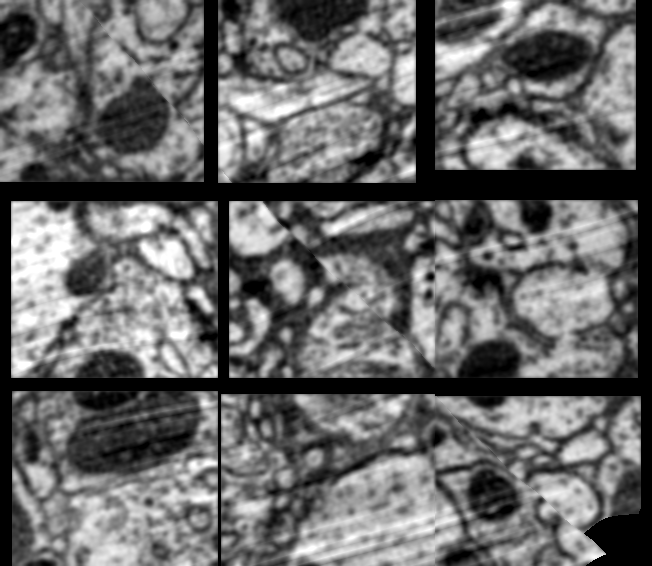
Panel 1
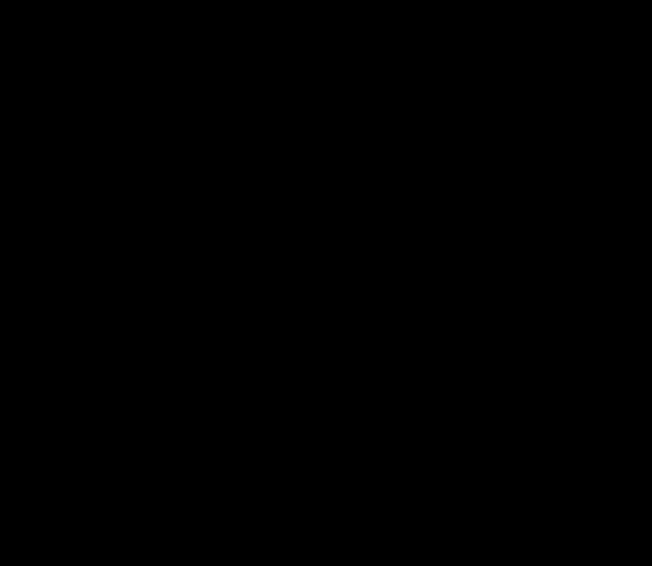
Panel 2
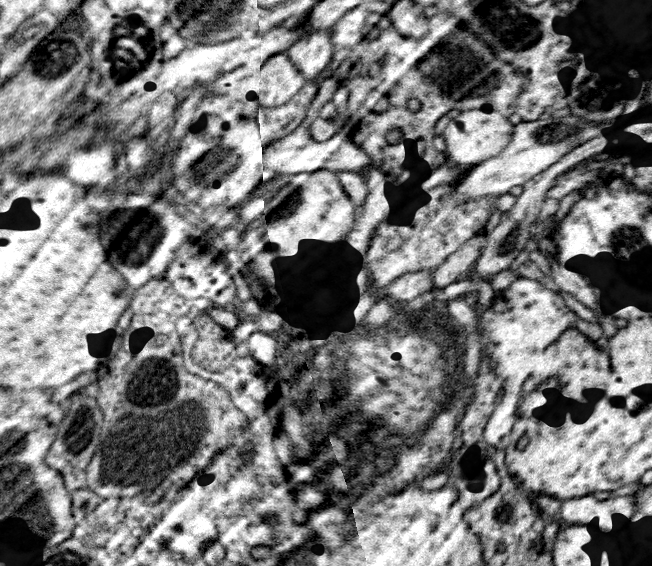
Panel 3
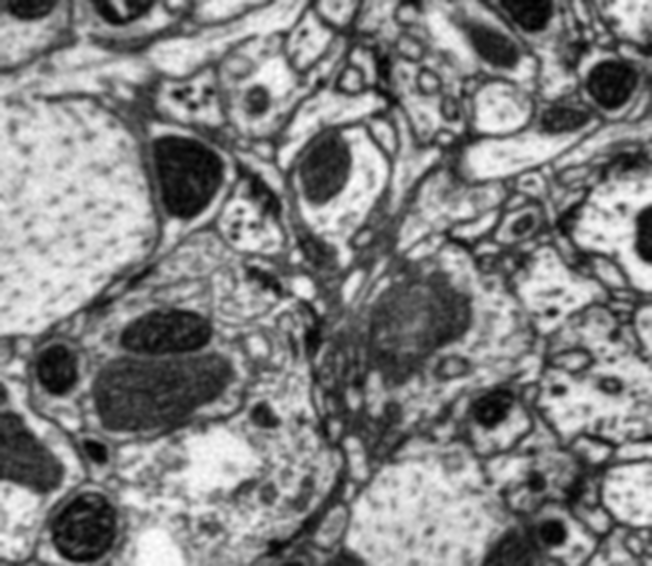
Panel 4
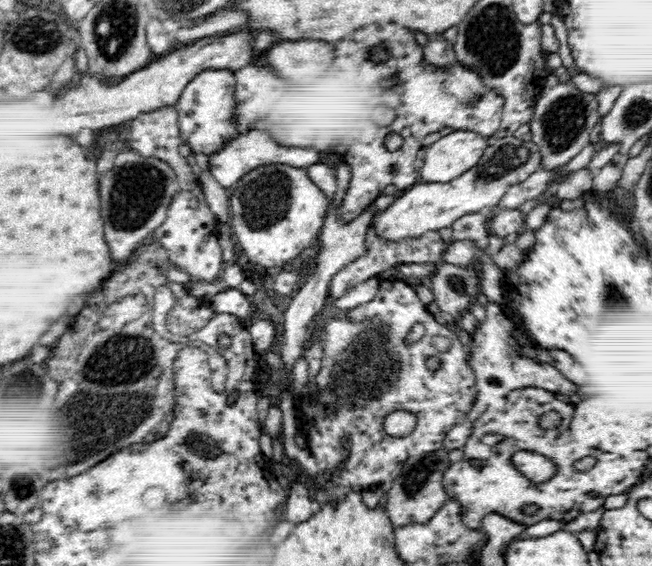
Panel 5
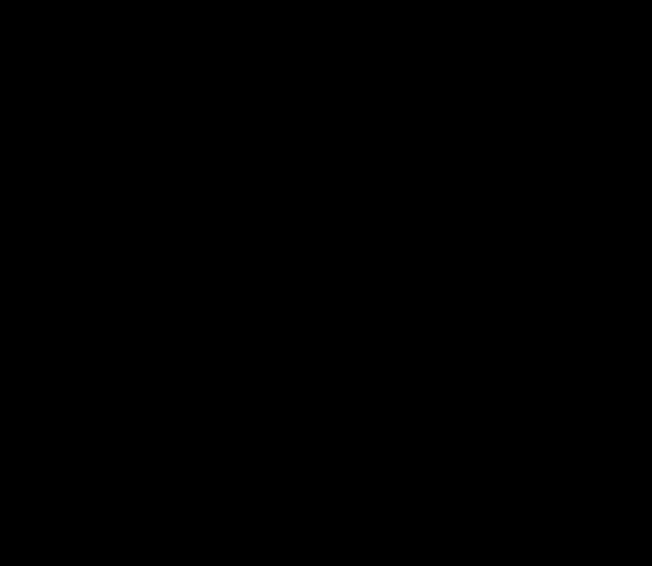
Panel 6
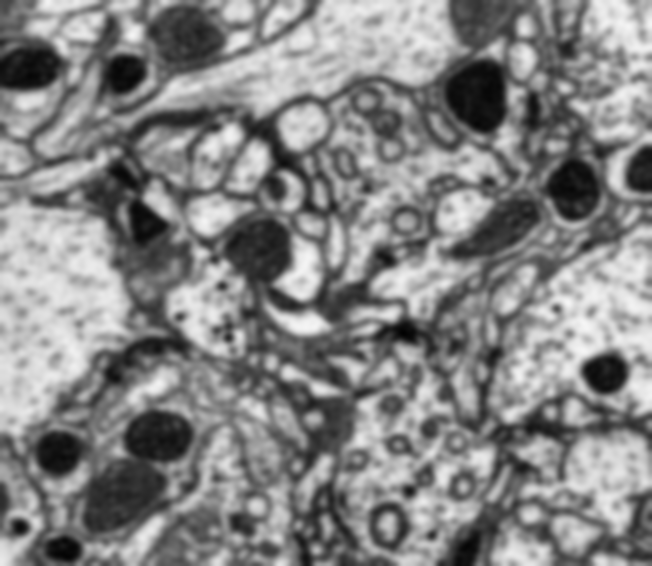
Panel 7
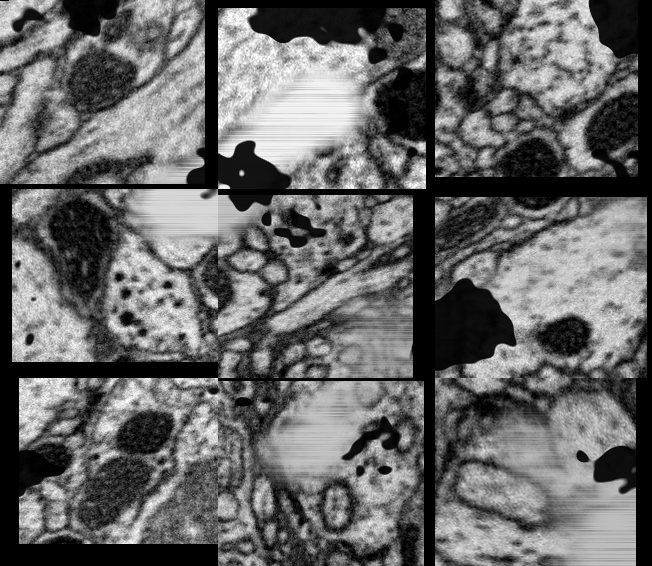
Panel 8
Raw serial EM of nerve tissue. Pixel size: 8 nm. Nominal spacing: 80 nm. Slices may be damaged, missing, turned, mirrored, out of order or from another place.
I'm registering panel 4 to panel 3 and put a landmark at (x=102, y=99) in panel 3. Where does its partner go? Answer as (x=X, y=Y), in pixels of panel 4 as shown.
(x=94, y=35)

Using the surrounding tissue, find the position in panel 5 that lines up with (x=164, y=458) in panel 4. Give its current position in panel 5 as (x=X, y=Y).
(x=87, y=492)

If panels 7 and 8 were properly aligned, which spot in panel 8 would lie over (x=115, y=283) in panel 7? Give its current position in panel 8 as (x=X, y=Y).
(x=73, y=312)

